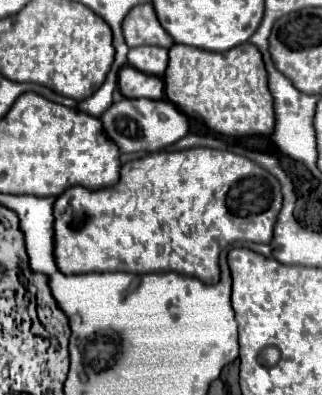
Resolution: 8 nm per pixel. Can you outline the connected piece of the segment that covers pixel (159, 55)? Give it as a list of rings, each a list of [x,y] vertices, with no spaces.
[[[156,46],[130,48],[128,64],[138,68],[140,72],[146,72],[146,74],[162,78],[166,68],[168,68],[168,50],[156,48]]]

